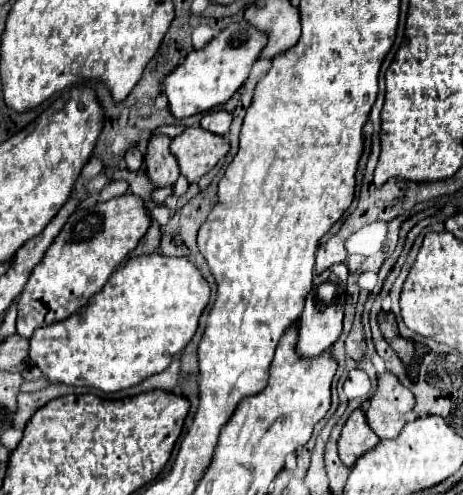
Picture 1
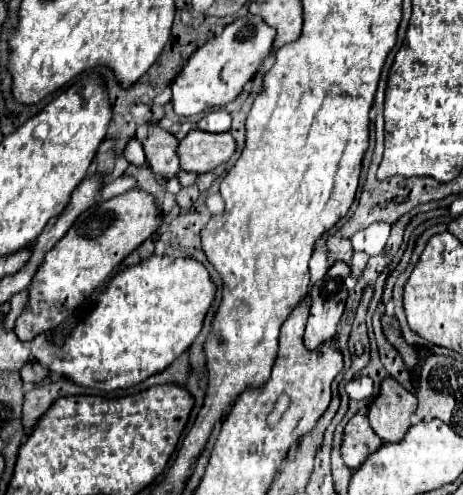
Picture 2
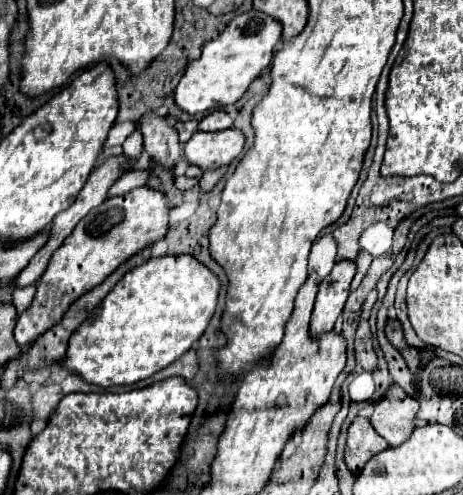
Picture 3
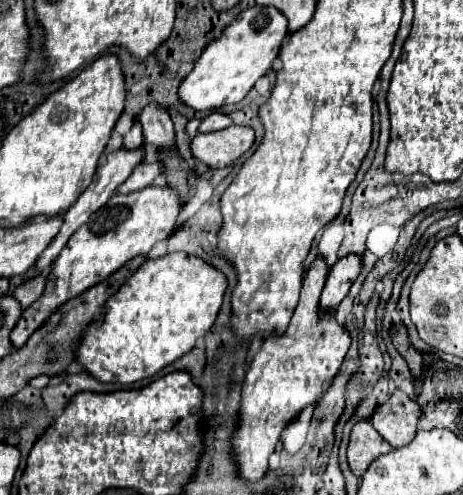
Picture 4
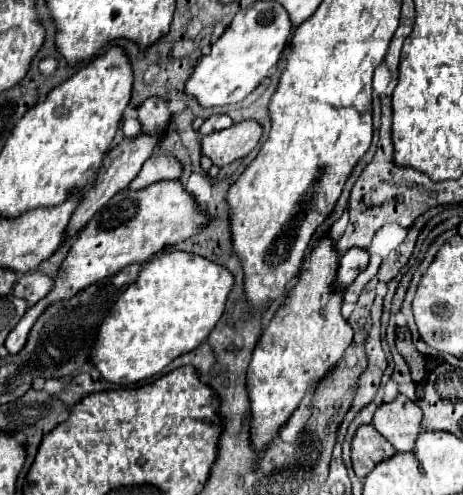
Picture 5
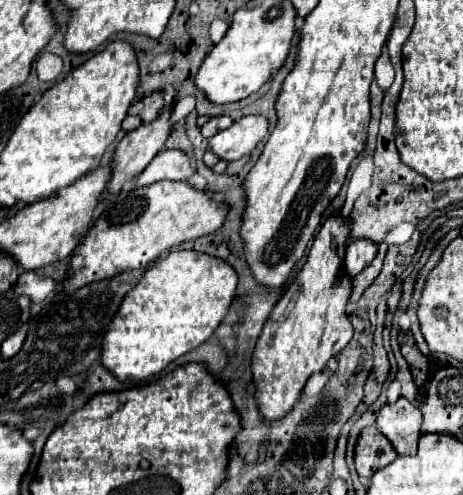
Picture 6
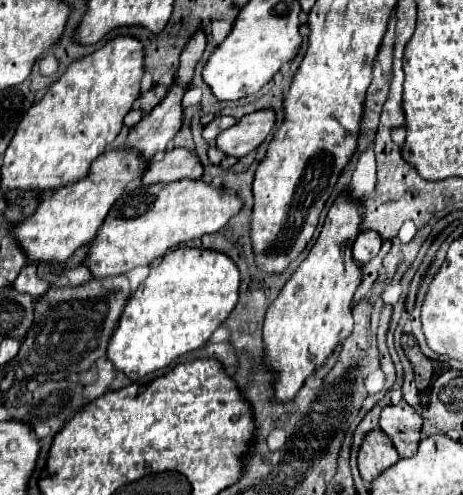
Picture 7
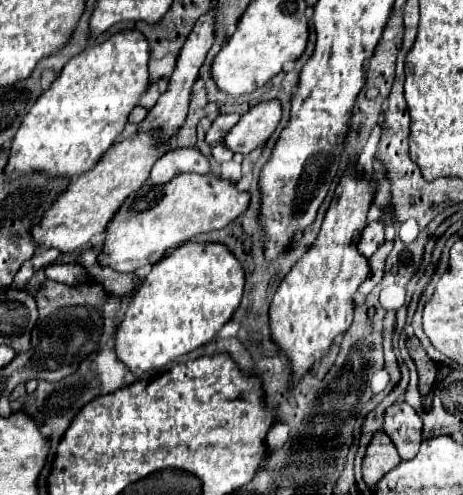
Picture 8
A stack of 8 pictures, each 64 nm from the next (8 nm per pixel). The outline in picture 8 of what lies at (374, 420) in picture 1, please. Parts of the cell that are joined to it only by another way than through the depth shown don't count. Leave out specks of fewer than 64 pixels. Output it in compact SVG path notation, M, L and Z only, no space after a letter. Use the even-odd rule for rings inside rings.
M406 402L386 410L384 432L392 438L402 460L412 460L422 444L422 418Z

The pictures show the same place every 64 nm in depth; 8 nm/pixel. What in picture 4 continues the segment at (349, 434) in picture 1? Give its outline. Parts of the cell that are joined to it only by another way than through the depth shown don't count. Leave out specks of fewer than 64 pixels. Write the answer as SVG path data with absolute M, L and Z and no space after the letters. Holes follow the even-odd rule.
M356 422L350 434L348 446L348 464L354 476L362 476L368 470L368 464L376 460L376 456L388 454L392 446L372 428L370 422Z

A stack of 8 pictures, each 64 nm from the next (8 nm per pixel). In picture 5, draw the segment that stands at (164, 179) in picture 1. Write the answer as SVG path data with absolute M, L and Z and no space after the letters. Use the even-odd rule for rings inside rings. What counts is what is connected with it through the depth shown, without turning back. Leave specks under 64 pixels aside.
M152 96L148 98L140 108L138 108L138 120L142 122L142 130L144 132L152 132L154 134L162 134L166 132L168 124L170 124L170 108L168 102Z

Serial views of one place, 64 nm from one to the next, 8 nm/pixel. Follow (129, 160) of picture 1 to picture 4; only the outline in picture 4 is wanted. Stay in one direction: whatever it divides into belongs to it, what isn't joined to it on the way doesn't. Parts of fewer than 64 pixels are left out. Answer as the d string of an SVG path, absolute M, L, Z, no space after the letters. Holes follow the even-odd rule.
M134 120L134 124L132 124L132 128L128 130L128 134L124 136L124 148L138 148L140 144L142 144L144 140L142 140L142 128L140 128L140 122L138 120Z

